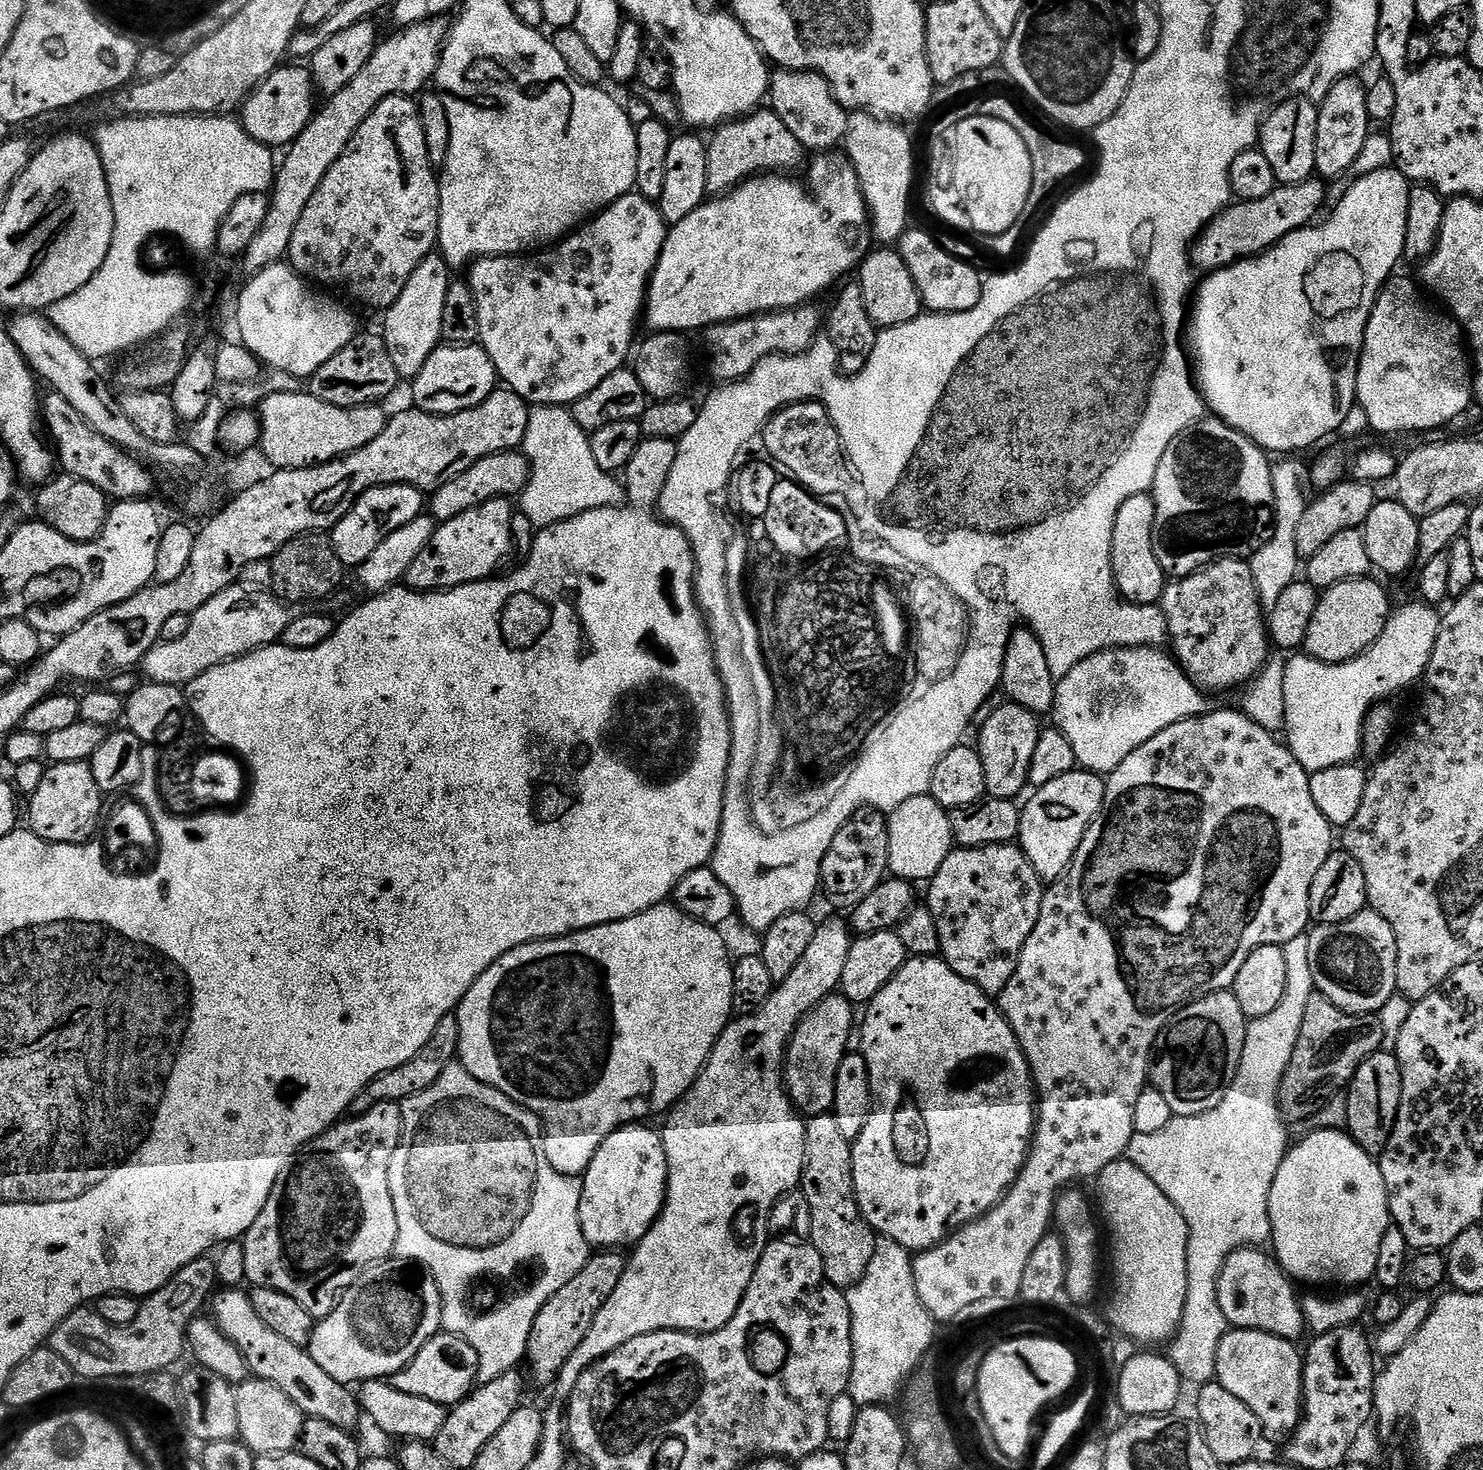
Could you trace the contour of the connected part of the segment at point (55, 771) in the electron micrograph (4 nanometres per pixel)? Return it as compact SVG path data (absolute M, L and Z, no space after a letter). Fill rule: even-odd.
M87 760L78 762L62 762L61 764L52 764L45 767L42 783L39 784L38 790L26 804L26 824L38 838L42 838L51 844L87 844L93 839L92 836L102 824L102 813L105 811L104 800L98 782L94 782L94 770L91 763Z

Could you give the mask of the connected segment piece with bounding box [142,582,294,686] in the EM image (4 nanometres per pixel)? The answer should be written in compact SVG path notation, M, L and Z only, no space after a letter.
M244 582L231 584L192 613L190 630L178 642L161 642L147 652L142 661L145 677L151 682L186 686L214 666L277 643L293 615L293 609L271 591Z

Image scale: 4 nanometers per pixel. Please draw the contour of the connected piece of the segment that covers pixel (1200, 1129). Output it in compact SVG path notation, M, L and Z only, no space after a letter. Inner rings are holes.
M1307 935L1294 938L1283 945L1283 949L1286 954L1286 994L1282 994L1282 1002L1278 1002L1278 1007L1271 1014L1266 1014L1266 1018L1249 1023L1240 1065L1234 1082L1226 1090L1226 1098L1222 1098L1214 1110L1206 1110L1206 1114L1173 1116L1170 1126L1158 1130L1158 1134L1136 1134L1126 1153L1127 1160L1138 1166L1142 1174L1147 1174L1158 1185L1158 1190L1162 1190L1162 1194L1166 1194L1166 1198L1170 1198L1170 1202L1182 1210L1182 1218L1186 1218L1188 1293L1184 1317L1170 1344L1170 1359L1180 1372L1181 1379L1193 1386L1209 1383L1215 1377L1218 1346L1230 1328L1222 1314L1222 1306L1218 1306L1218 1278L1226 1258L1240 1248L1264 1246L1272 1239L1268 1209L1270 1186L1274 1186L1274 1174L1278 1174L1278 1166L1282 1166L1284 1153L1290 1147L1278 1103L1280 1083L1294 1054L1298 1030L1302 1030L1302 1010L1306 1010L1306 1002L1310 1002L1316 992L1314 974L1310 974L1310 942Z

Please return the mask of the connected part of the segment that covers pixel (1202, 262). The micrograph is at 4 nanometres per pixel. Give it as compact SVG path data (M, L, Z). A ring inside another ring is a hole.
M1313 178L1297 184L1279 185L1266 194L1266 198L1258 198L1254 202L1242 200L1229 204L1200 231L1192 244L1190 255L1193 269L1197 273L1207 274L1229 268L1239 260L1263 256L1278 242L1282 242L1286 234L1309 227L1317 219L1315 216L1324 204L1324 187L1326 184L1323 179Z

